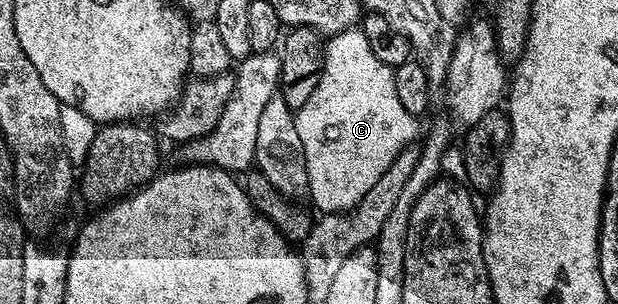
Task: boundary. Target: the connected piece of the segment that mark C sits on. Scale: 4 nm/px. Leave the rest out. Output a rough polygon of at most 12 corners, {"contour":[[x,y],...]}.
{"contour":[[364,28],[326,40],[295,113],[318,214],[347,213],[414,144]]}

